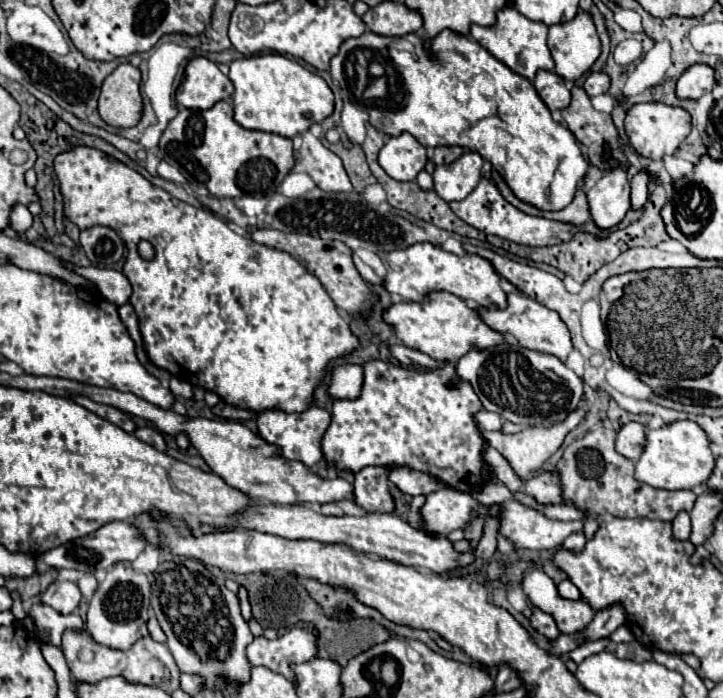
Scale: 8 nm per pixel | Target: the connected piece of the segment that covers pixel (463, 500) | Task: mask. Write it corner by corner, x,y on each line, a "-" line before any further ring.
450,487
430,493
420,507
422,529
440,537
446,537
454,529
462,529
474,515
486,517
488,509
474,501
470,493

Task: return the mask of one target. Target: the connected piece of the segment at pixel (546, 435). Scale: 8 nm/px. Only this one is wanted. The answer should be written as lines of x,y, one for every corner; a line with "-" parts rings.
582,409
570,413
566,421
556,423
556,425
550,425
550,427
528,427
528,429
522,429
520,433
514,433
514,435
502,435
500,431
494,431
494,433
482,431
482,437
484,437
484,441
486,441
490,447
498,449
498,451
502,453
502,457
510,463
510,467
516,471
516,475
518,475
522,481
526,481
528,477
532,477
532,473
536,473
536,471
542,467
542,463
544,463
548,457
552,457
552,453
558,451
558,447
562,445
564,437
568,435
568,431
572,431
572,429
578,425
580,415
582,415

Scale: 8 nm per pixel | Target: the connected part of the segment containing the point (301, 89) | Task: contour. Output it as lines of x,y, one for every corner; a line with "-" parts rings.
280,53
236,59
230,63
228,79
234,83
234,121
244,129
276,133
292,139
294,135
308,131
312,123
330,117
334,109
334,95
326,81

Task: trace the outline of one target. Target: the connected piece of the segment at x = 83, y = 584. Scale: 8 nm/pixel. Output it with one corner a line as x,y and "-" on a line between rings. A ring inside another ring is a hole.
84,575
80,581
78,581
78,587
80,587
80,591
82,591
82,597
84,599
90,599
92,597
92,593
96,591
96,577
94,575

